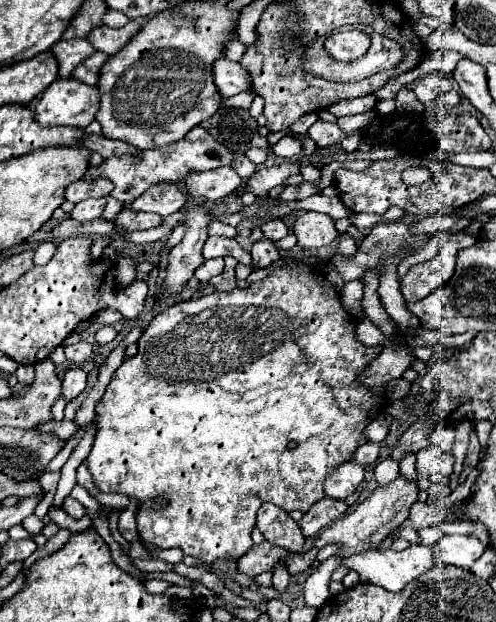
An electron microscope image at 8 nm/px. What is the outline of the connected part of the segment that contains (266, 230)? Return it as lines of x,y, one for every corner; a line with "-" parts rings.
275,219
265,223
262,226
262,232
274,241
278,241
288,235
288,229
282,219

